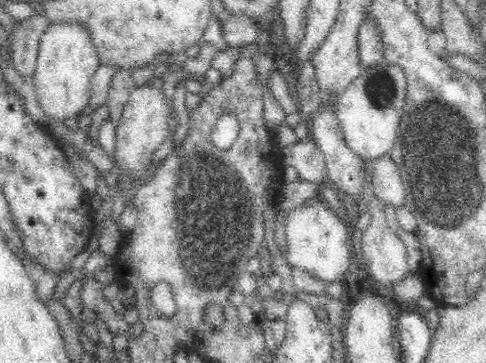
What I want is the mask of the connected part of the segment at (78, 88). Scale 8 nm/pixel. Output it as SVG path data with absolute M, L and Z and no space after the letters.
M51 23L41 35L33 77L35 97L41 111L47 117L46 127L51 123L66 125L67 119L77 121L87 103L93 75L100 66L99 58L89 32L78 23Z

